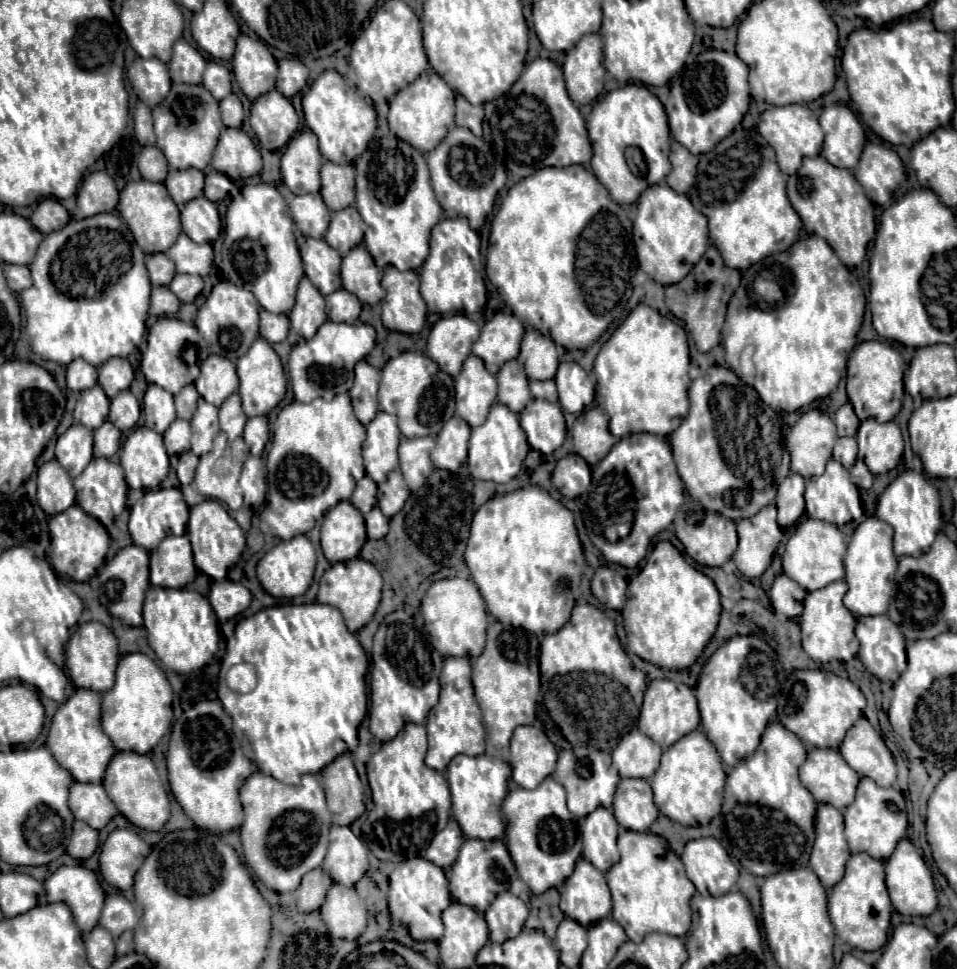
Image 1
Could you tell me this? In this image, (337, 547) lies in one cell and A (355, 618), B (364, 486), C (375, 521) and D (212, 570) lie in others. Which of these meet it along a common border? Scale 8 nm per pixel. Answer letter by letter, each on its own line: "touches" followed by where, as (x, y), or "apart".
A: touches (345, 561)
B: touches (356, 507)
C: touches (365, 526)
D: apart

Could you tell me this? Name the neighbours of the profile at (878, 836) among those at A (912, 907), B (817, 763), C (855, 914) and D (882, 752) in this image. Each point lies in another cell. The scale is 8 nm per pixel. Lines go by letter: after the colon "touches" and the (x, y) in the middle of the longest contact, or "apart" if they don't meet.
A: touches (896, 847)
B: touches (854, 795)
C: touches (869, 855)
D: touches (877, 783)

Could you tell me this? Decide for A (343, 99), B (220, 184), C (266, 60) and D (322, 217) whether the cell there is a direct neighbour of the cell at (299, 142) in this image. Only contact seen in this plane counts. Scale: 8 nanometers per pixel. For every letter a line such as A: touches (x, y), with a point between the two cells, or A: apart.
A: touches (318, 143)
B: apart
C: apart
D: touches (305, 193)

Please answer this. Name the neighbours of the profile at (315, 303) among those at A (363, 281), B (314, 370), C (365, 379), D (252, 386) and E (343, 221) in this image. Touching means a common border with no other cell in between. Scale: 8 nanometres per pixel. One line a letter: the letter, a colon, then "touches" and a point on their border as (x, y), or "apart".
A: apart
B: touches (317, 329)
C: apart
D: apart
E: apart

